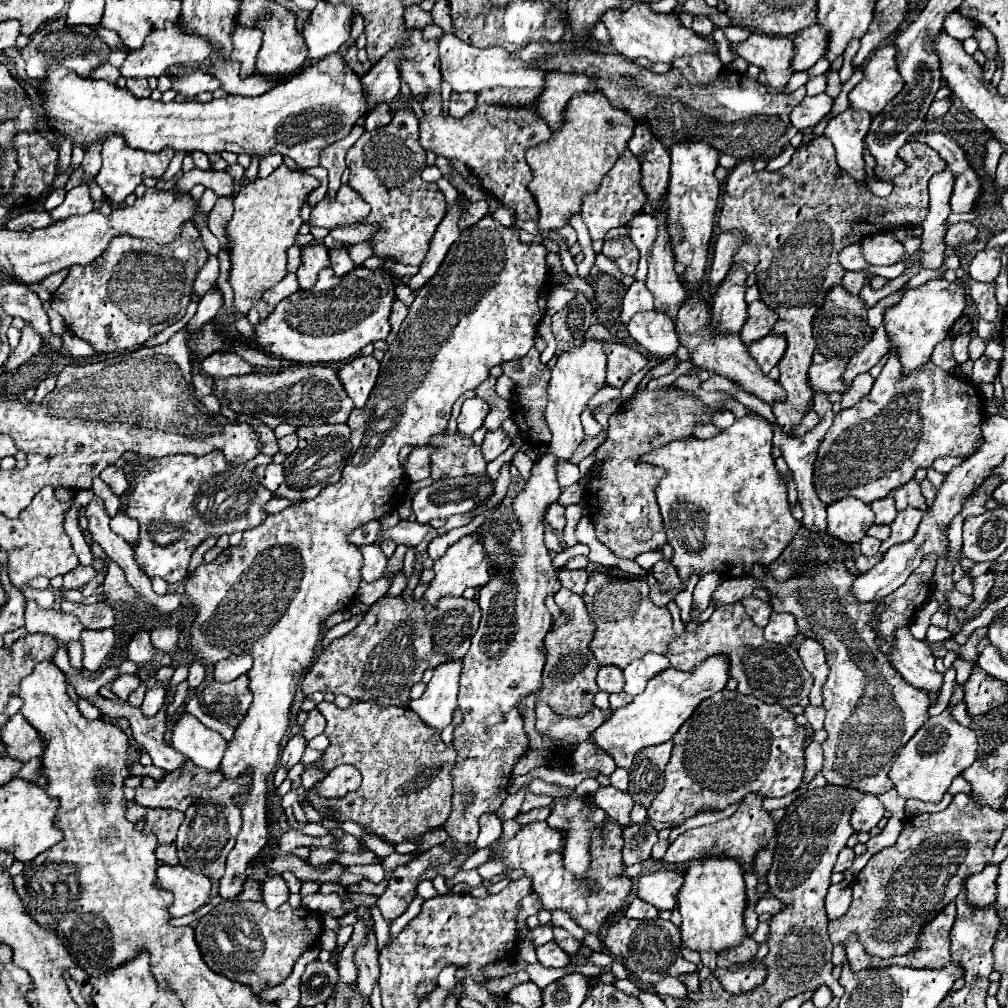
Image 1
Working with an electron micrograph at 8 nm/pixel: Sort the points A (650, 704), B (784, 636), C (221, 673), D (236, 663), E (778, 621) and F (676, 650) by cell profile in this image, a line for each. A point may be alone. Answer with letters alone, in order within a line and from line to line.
A
B E
C D
F

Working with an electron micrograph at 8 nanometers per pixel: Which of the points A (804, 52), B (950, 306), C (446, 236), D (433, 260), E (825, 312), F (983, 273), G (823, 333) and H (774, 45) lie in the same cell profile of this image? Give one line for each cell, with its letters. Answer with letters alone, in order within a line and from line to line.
A
B
C D
E G
F
H

